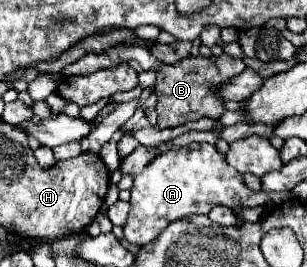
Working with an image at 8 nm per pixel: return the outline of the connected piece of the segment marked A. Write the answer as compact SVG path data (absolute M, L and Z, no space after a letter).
M190 143L188 147L172 147L170 151L158 155L154 161L150 161L144 171L134 179L132 187L132 199L130 199L130 215L124 225L124 237L130 243L136 245L146 245L154 241L172 221L188 217L188 215L208 215L214 205L226 205L230 209L240 209L240 207L264 206L268 202L281 205L291 198L290 191L252 191L246 187L244 179L228 169L228 163L224 161L224 155L210 143Z

